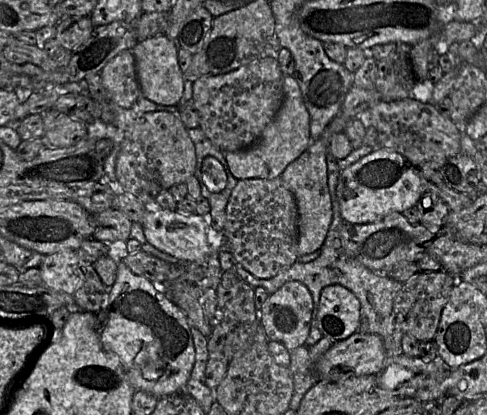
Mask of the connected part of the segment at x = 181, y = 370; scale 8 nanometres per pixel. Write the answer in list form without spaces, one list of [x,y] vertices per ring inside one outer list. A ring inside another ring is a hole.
[[[122,261],[117,263],[116,280],[108,290],[106,322],[100,341],[106,352],[115,354],[135,391],[164,397],[183,391],[195,361],[191,325],[185,313],[158,285],[135,275]]]

